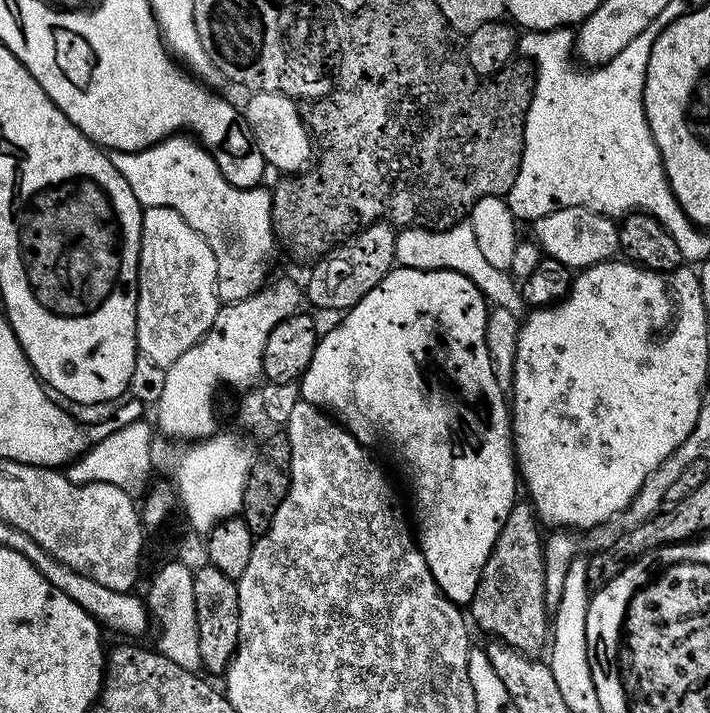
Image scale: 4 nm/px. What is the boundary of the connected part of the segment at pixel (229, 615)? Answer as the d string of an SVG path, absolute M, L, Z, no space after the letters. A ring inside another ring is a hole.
M205 563L204 568L193 571L194 602L198 618L198 654L200 668L205 673L227 673L233 656L236 654L238 638L240 637L240 607L238 606L237 581L231 580L222 570Z

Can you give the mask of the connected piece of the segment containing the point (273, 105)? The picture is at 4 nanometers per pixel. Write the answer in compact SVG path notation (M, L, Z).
M253 91L249 96L252 97L248 105L243 105L242 115L252 134L255 151L262 154L265 165L272 167L273 164L277 173L295 174L301 171L313 159L314 141L303 115L299 111L296 113L297 101L282 92Z

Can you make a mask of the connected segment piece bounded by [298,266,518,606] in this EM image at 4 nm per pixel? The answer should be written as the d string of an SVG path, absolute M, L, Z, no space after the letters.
M393 267L352 308L343 313L344 321L336 324L328 333L321 335L316 341L314 358L310 358L310 366L300 377L300 398L315 408L331 414L344 429L365 446L381 444L384 448L392 448L392 452L404 463L408 471L408 480L412 483L412 496L416 499L416 508L420 513L414 516L414 524L418 529L420 553L426 558L426 566L430 566L430 574L440 587L440 592L446 598L461 606L471 605L476 587L480 581L482 570L486 566L486 558L490 558L490 550L498 538L498 530L502 530L502 522L506 522L506 514L510 514L512 505L517 503L518 473L512 451L512 431L510 425L510 404L506 392L499 388L491 369L490 355L486 348L486 326L490 305L483 294L466 278L457 272L445 268L434 270L418 270L417 268Z

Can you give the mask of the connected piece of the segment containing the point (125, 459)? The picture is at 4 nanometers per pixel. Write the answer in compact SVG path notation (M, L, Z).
M147 419L130 422L121 429L107 435L97 444L89 447L77 460L67 465L66 475L75 484L89 484L90 482L106 482L118 486L122 490L133 494L143 493L149 487L154 467L151 460L151 444L154 439L154 428Z

